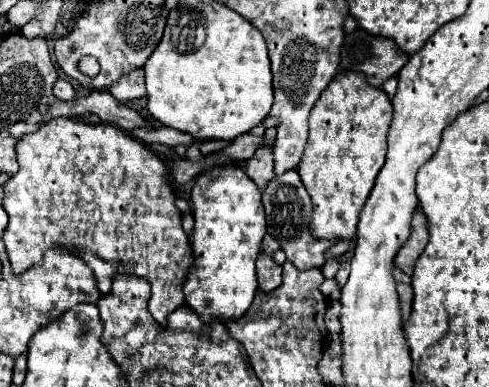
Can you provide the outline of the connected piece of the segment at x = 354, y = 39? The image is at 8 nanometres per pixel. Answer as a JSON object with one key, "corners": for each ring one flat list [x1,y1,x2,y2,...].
{"corners":[[355,30,343,38,339,66,345,72,361,72,365,74,367,84,379,86,387,78,393,78,407,62,409,56,399,52,401,50,395,46,395,42,371,36,363,30]]}

